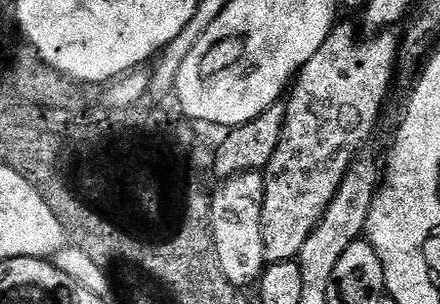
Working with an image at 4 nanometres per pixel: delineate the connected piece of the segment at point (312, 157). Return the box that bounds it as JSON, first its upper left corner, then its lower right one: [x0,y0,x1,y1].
[263,22,399,264]

